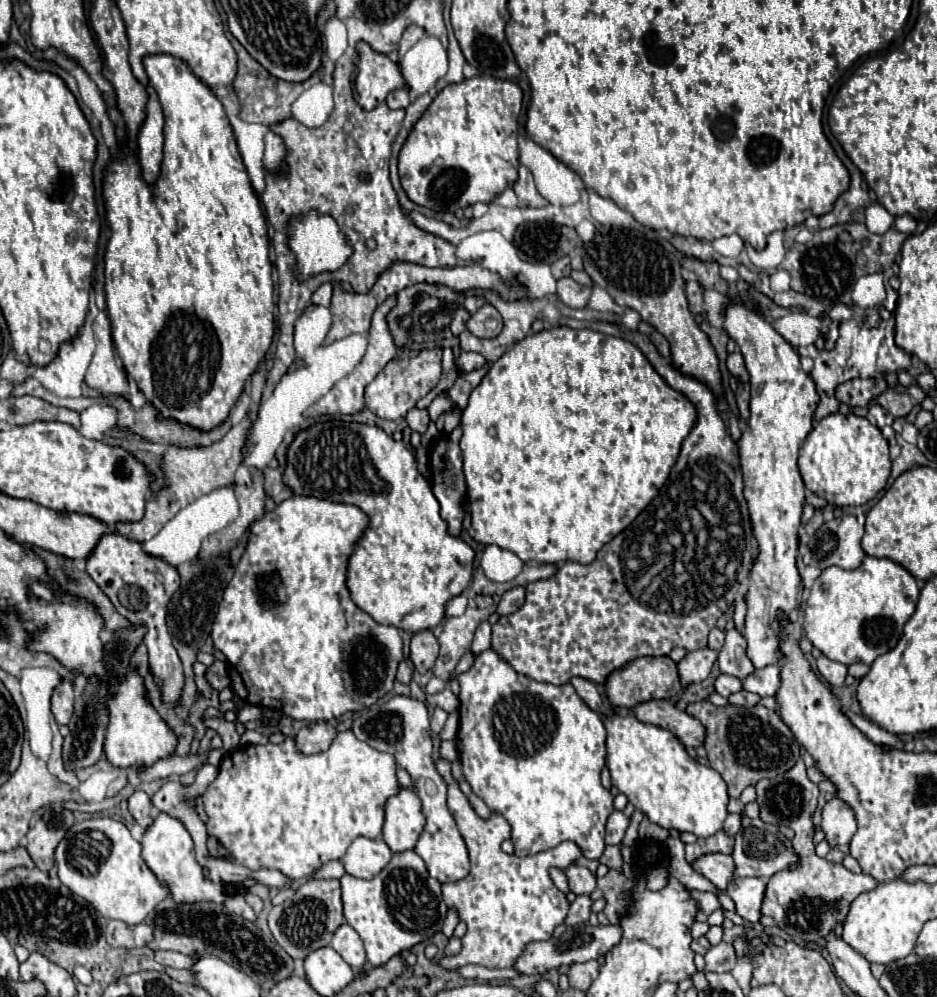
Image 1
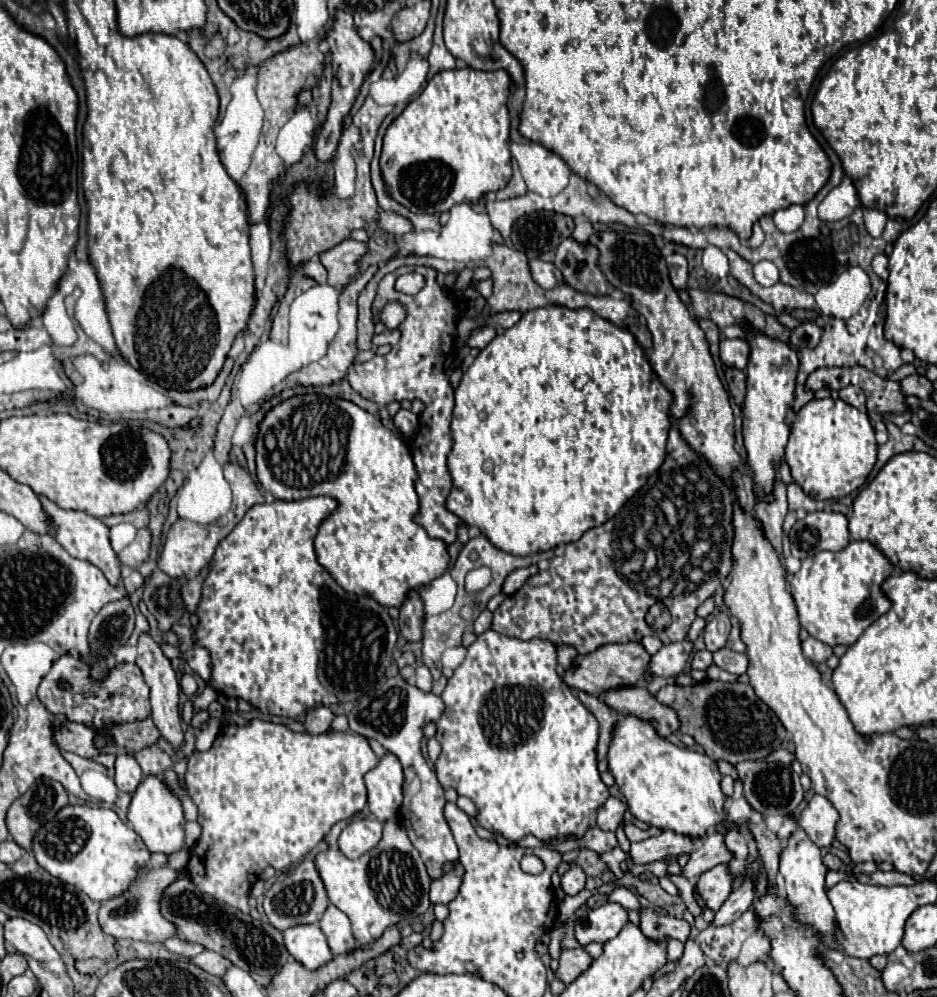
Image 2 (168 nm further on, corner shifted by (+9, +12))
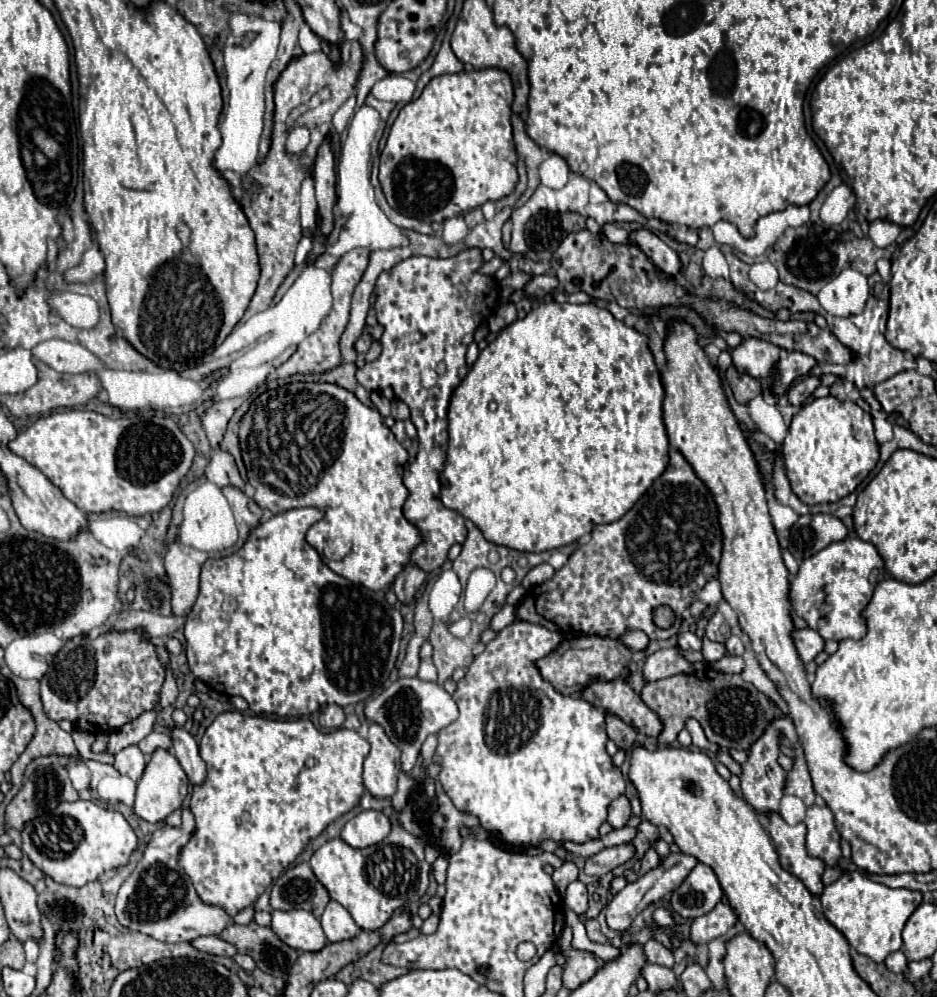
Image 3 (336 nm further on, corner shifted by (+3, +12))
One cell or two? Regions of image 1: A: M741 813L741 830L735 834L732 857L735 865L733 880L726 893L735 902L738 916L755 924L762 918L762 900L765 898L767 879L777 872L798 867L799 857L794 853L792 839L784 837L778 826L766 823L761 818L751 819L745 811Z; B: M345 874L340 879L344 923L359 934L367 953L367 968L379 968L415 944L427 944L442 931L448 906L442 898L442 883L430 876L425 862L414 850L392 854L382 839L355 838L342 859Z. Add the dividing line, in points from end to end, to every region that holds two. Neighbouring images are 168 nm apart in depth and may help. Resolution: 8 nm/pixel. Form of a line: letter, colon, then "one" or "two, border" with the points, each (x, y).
A: two, border (734, 877), (759, 876), (766, 879)
B: two, border (393, 854), (388, 862), (370, 879), (361, 879), (345, 873)

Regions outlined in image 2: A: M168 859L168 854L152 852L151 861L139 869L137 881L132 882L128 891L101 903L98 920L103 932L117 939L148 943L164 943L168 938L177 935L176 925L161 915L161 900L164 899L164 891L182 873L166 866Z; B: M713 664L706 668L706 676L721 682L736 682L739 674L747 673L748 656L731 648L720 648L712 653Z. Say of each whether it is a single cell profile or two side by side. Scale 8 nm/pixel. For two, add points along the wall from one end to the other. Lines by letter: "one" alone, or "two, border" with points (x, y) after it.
A: one
B: two, border (713, 663), (725, 670), (737, 676)

